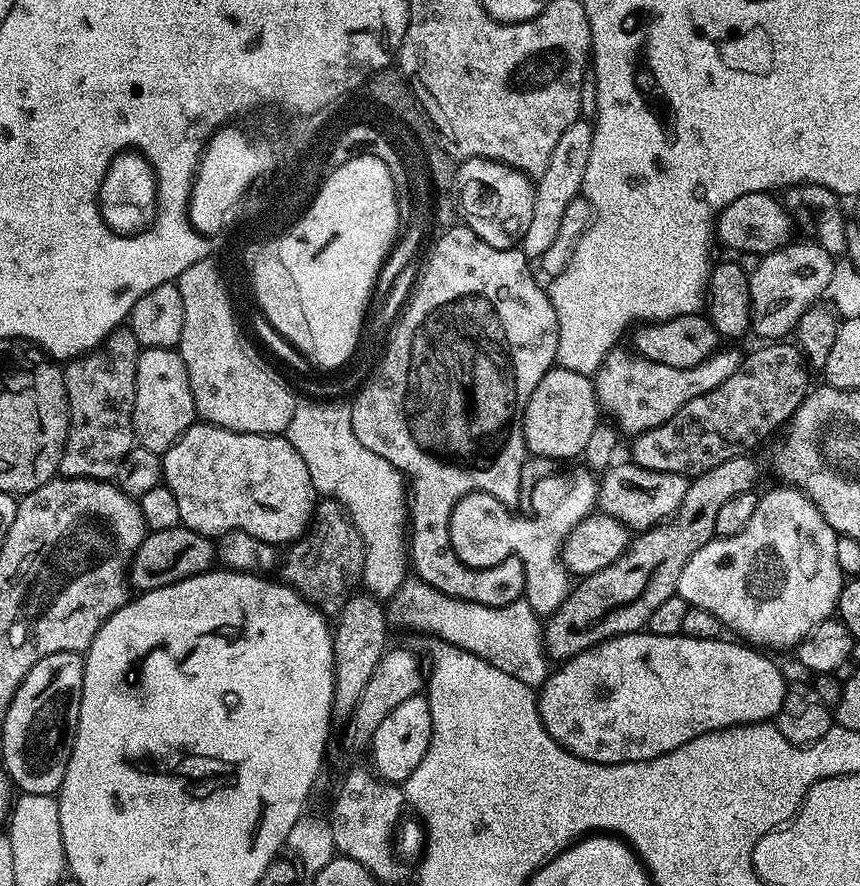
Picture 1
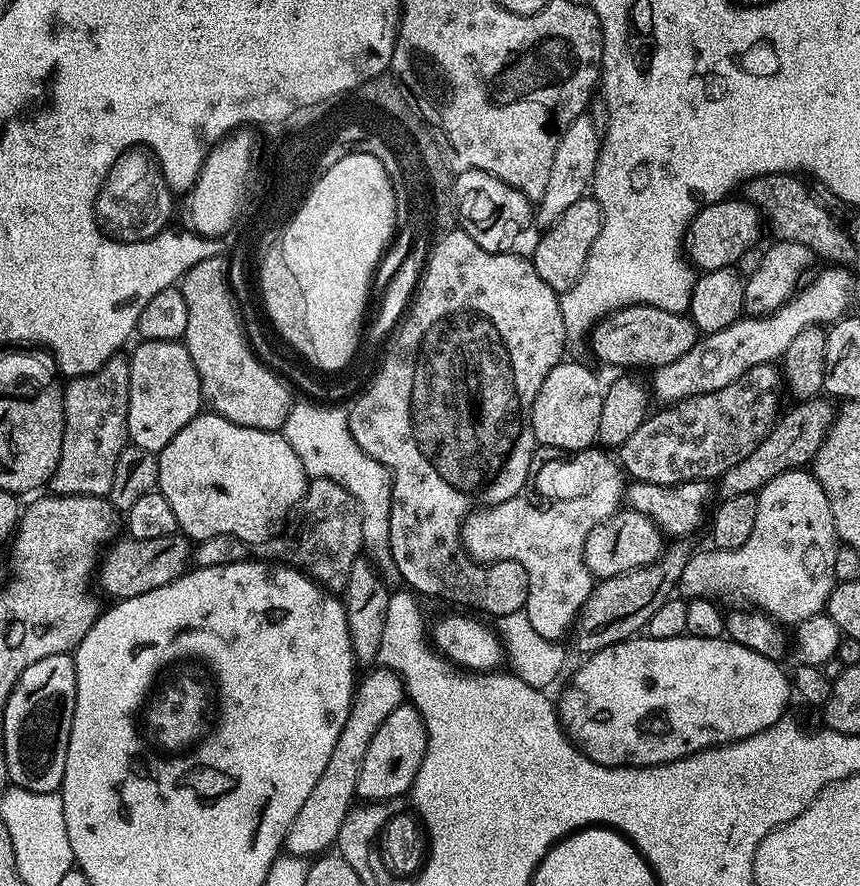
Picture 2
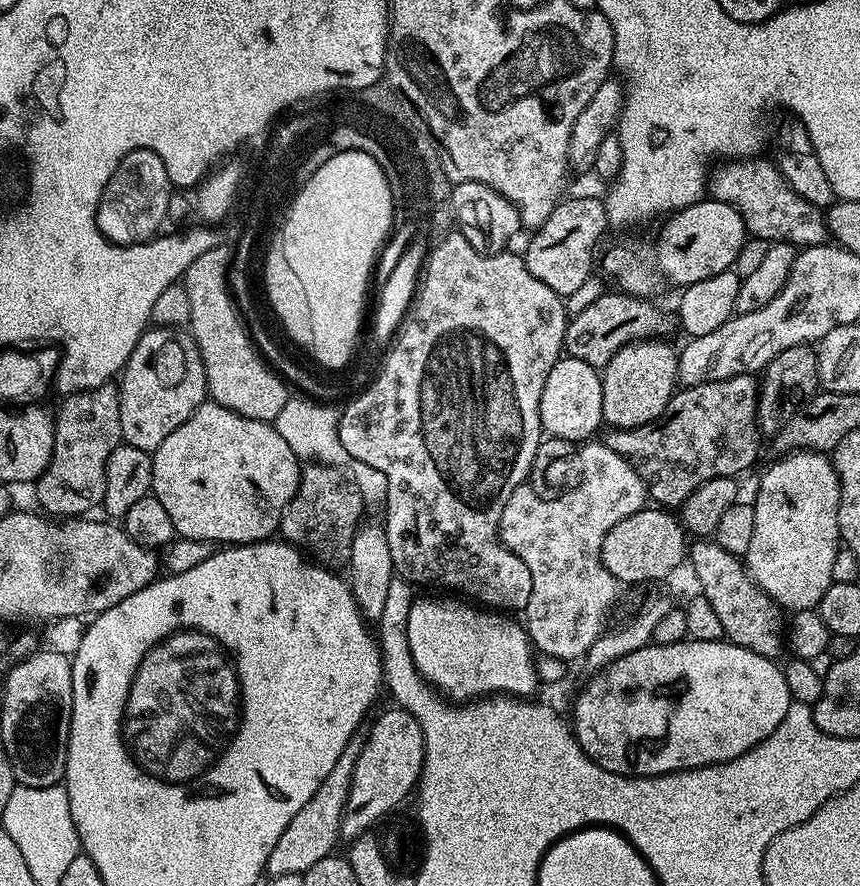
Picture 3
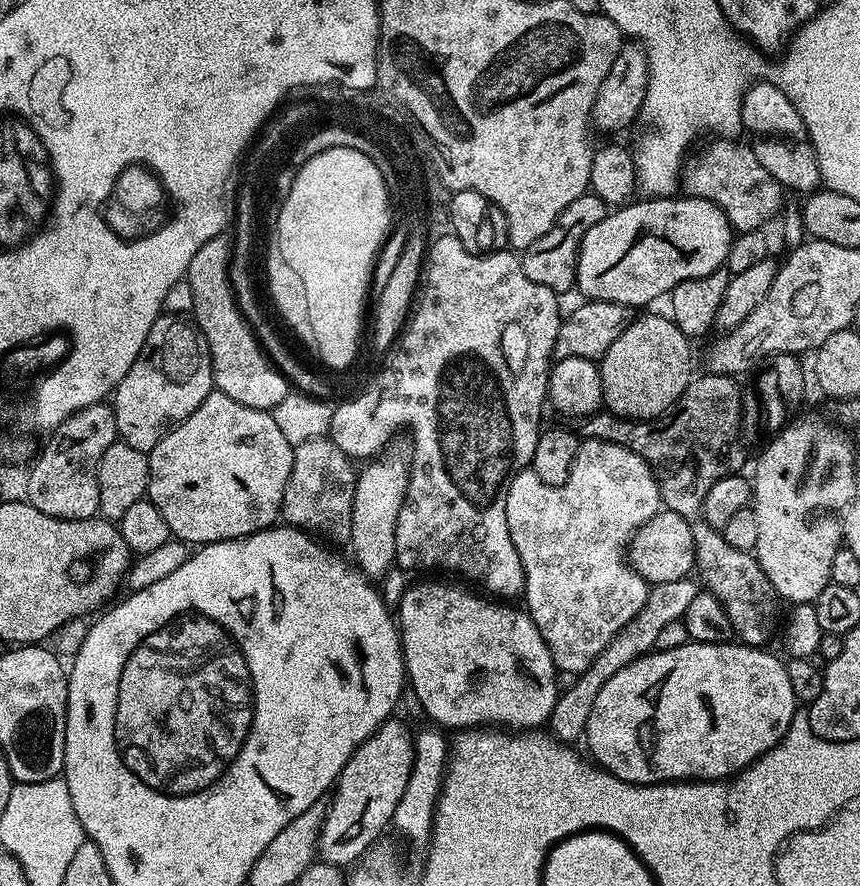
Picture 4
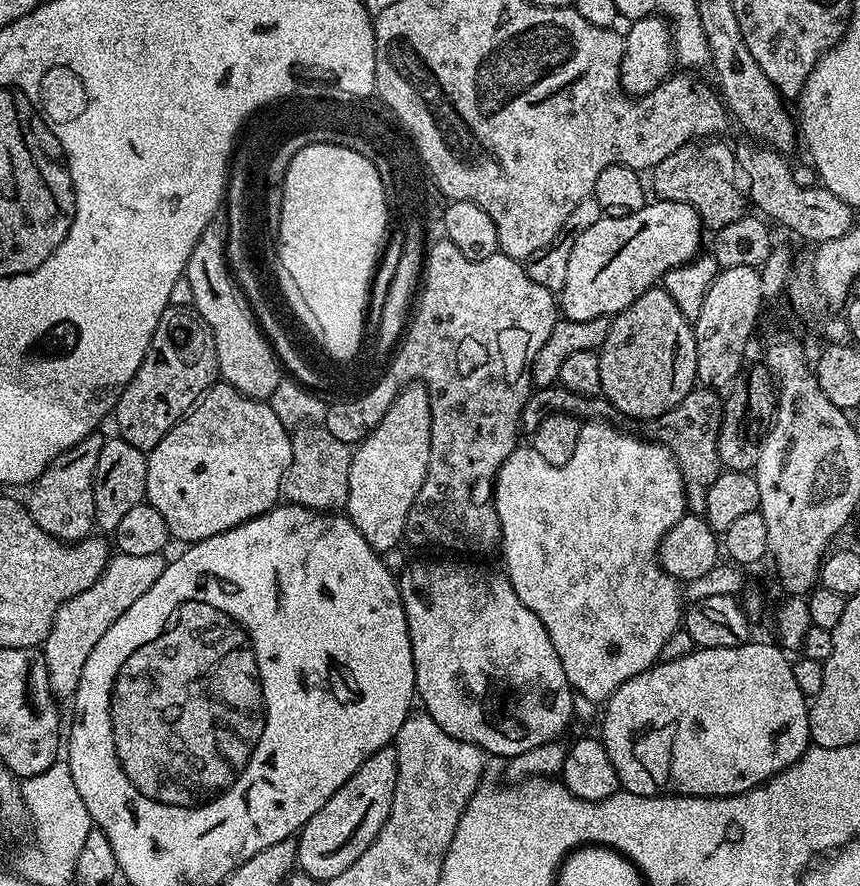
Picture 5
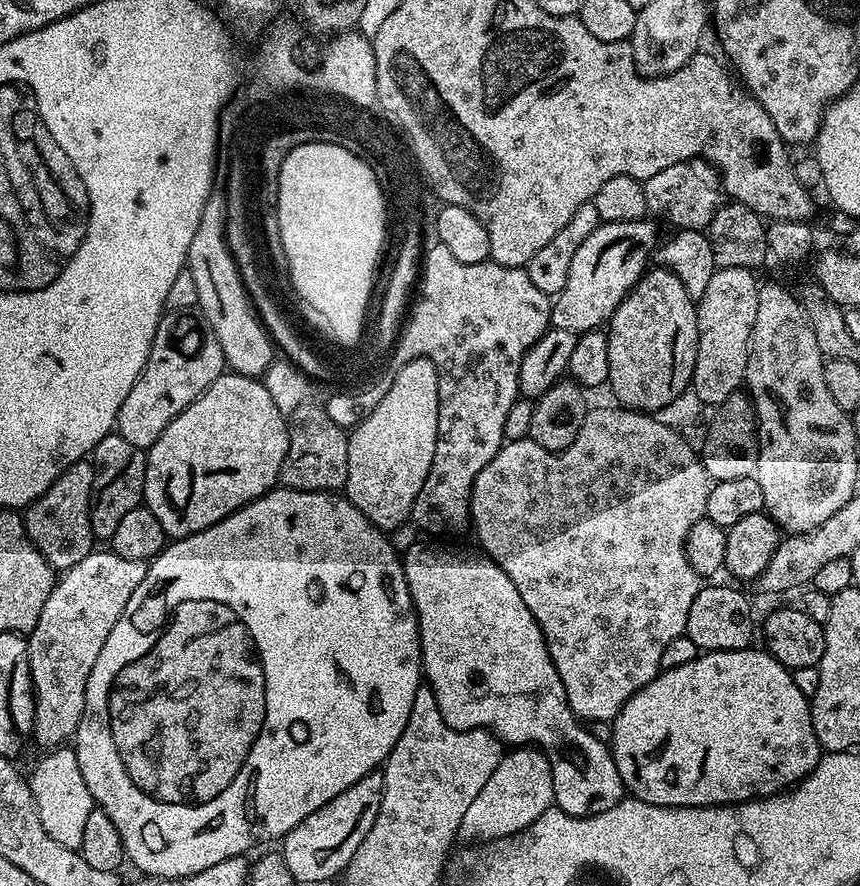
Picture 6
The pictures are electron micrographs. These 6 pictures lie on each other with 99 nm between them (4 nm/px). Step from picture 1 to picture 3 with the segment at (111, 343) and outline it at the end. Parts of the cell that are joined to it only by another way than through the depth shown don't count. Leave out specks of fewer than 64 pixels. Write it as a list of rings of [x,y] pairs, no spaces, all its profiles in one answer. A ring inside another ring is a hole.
[[[109,382],[63,397],[59,402],[60,409],[54,412],[54,450],[46,470],[35,481],[36,500],[49,517],[80,518],[104,502],[106,462],[122,442],[120,393],[115,383]]]

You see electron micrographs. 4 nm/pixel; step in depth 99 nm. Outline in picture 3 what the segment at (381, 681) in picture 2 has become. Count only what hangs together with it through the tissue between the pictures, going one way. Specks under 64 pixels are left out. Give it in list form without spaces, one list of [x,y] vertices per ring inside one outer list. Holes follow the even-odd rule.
[[[356,738],[348,743],[346,750],[342,750],[338,762],[334,762],[334,770],[330,770],[330,774],[326,774],[326,782],[322,782],[322,786],[318,786],[312,801],[306,806],[302,806],[302,810],[298,810],[298,814],[294,814],[294,822],[290,822],[290,826],[286,826],[282,838],[278,838],[274,856],[277,861],[280,859],[282,863],[288,864],[284,866],[300,864],[301,869],[309,868],[311,864],[318,862],[321,856],[329,855],[335,849],[332,847],[335,846],[336,840],[338,841],[340,836],[340,822],[344,815],[344,807],[348,804],[352,775],[354,766],[358,762],[360,746],[361,741]]]

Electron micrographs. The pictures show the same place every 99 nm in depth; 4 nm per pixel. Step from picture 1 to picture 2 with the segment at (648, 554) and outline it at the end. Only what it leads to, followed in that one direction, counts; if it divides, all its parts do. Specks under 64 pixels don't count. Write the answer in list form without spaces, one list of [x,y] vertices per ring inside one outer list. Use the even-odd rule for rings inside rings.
[[[824,398],[805,399],[803,402],[793,403],[793,408],[789,412],[787,409],[772,425],[770,435],[750,455],[742,458],[738,466],[730,466],[730,470],[719,477],[719,495],[756,494],[778,474],[803,469],[815,457],[834,419],[834,408],[827,404],[827,399],[822,399]],[[672,542],[667,545],[663,554],[649,564],[624,572],[621,576],[603,577],[581,605],[580,612],[575,616],[570,628],[571,635],[576,635],[576,648],[580,654],[591,654],[637,635],[650,618],[650,614],[654,614],[654,610],[658,610],[658,606],[662,606],[662,602],[666,602],[673,595],[672,587],[675,589],[679,585],[689,555],[690,549],[684,542]]]

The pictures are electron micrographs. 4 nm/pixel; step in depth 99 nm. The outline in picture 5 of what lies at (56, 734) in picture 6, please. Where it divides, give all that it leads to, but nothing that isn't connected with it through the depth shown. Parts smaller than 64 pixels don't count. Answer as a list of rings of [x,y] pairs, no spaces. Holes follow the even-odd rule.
[[[164,552],[145,554],[138,558],[134,558],[134,554],[113,555],[106,570],[98,578],[98,582],[90,586],[90,590],[82,590],[82,594],[68,600],[67,604],[56,611],[52,628],[42,645],[42,655],[48,667],[54,697],[75,697],[80,685],[82,666],[86,664],[90,650],[94,650],[94,646],[98,644],[98,638],[102,638],[102,634],[110,630],[113,622],[126,614],[126,610],[130,610],[130,606],[134,606],[134,602],[142,598],[142,594],[146,594],[146,590],[150,590],[150,586],[154,586],[158,578],[162,578],[168,563]]]

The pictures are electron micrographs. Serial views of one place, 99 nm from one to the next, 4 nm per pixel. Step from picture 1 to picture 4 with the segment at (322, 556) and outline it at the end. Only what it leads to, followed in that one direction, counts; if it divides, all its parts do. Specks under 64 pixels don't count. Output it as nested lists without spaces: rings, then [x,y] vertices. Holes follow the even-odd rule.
[[[319,436],[295,445],[292,449],[292,473],[286,482],[280,507],[283,523],[315,534],[329,545],[347,545],[352,538],[354,490],[358,475],[352,464],[350,457],[331,438]]]

